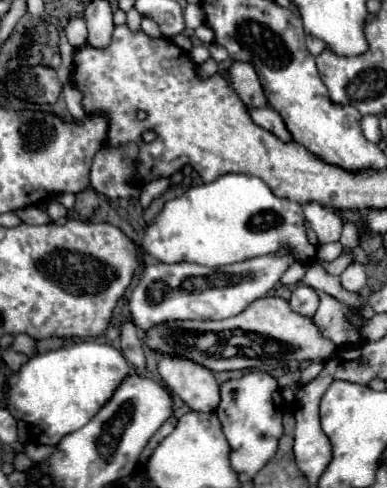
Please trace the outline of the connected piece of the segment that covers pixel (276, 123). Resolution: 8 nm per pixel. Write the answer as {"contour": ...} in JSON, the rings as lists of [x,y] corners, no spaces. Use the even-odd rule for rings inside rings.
{"contour":[[[271,107],[249,109],[249,115],[251,115],[251,119],[253,119],[259,127],[263,127],[263,129],[271,131],[271,133],[273,133],[273,135],[277,135],[281,141],[285,141],[285,143],[293,141],[293,137],[291,137],[291,133],[287,131],[287,127],[285,127],[285,123],[283,123],[281,115],[277,115],[277,111],[275,111],[275,109],[271,109]]]}

